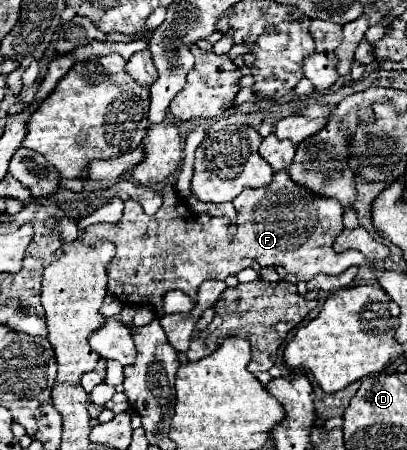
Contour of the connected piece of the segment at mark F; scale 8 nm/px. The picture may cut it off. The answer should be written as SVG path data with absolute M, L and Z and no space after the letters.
M286 170L276 172L272 182L254 188L254 190L244 190L234 202L236 206L236 234L228 238L228 228L230 220L226 218L210 218L206 224L196 224L192 218L182 216L182 202L176 200L176 190L172 184L164 186L164 204L162 208L154 214L148 216L144 214L142 206L128 198L124 206L124 216L122 222L118 224L92 224L84 230L84 238L110 238L116 244L116 256L108 264L108 292L112 292L120 302L128 302L132 306L152 306L154 308L154 318L162 318L162 298L170 290L180 290L188 294L194 302L198 296L198 288L204 280L226 280L228 276L238 274L244 268L250 268L254 260L266 268L266 266L284 266L286 272L298 276L298 280L310 280L310 276L316 274L340 274L348 270L350 266L366 266L366 258L356 252L356 250L346 250L342 254L336 254L332 244L337 236L344 229L342 204L338 200L314 196L310 190L302 188L300 184L294 184L290 180L290 174Z

